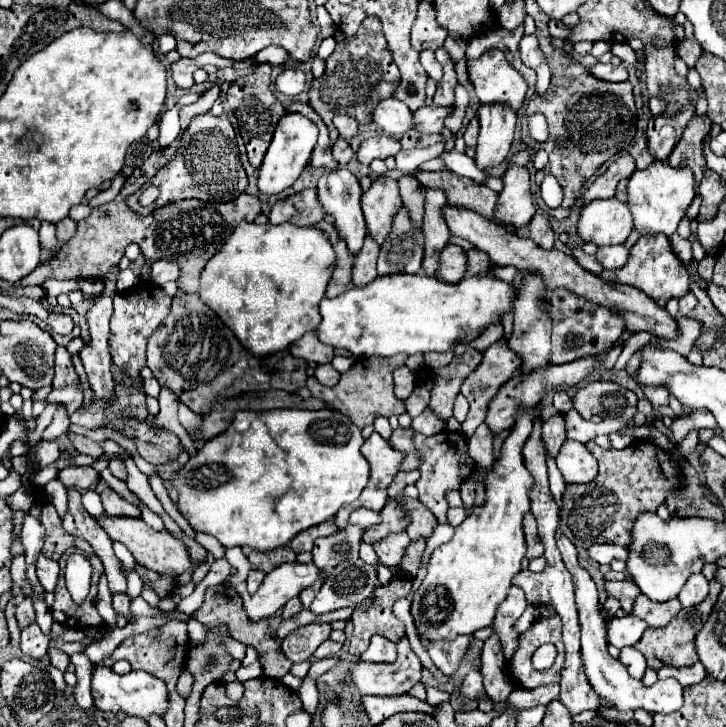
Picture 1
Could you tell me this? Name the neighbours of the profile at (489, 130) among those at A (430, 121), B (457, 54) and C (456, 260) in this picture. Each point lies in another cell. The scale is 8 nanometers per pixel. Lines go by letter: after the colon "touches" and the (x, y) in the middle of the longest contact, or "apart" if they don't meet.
A: apart
B: apart
C: apart

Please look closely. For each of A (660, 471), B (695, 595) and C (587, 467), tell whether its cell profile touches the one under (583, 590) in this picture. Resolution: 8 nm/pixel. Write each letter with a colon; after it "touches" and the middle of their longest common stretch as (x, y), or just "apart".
A: touches (567, 537)
B: apart
C: apart

